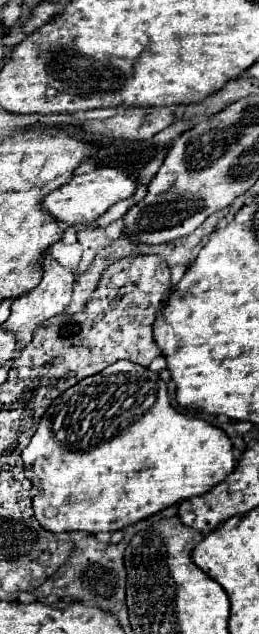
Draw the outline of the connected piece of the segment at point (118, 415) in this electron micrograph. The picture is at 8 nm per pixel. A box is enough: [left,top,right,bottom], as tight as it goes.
[21,360,235,534]

